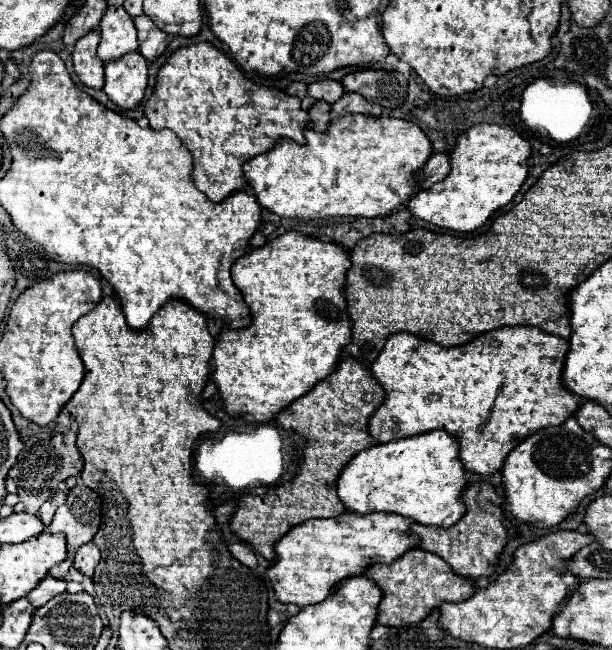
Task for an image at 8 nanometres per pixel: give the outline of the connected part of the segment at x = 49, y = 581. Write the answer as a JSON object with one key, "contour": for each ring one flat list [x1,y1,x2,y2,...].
{"contour":[[47,576,43,582,39,582,39,586,27,596,31,600,31,604,35,608,39,608,41,604,47,604,47,600,51,600,57,594,67,592,67,582,65,580,57,580,53,576]]}

